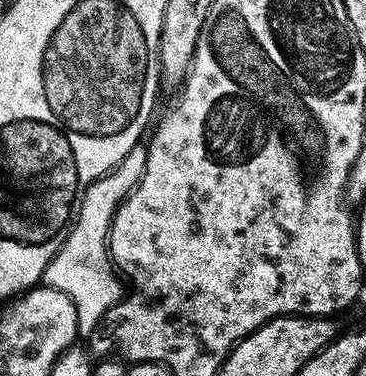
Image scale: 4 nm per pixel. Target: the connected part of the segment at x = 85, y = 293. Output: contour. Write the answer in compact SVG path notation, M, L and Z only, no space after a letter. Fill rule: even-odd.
M139 145L132 148L110 174L97 179L82 196L82 207L78 210L74 226L70 228L64 245L48 265L44 276L45 286L60 289L60 293L64 293L77 305L79 332L97 331L108 309L112 309L124 294L123 284L116 274L108 250L110 223L113 222L120 204L138 186L145 172L146 147Z

